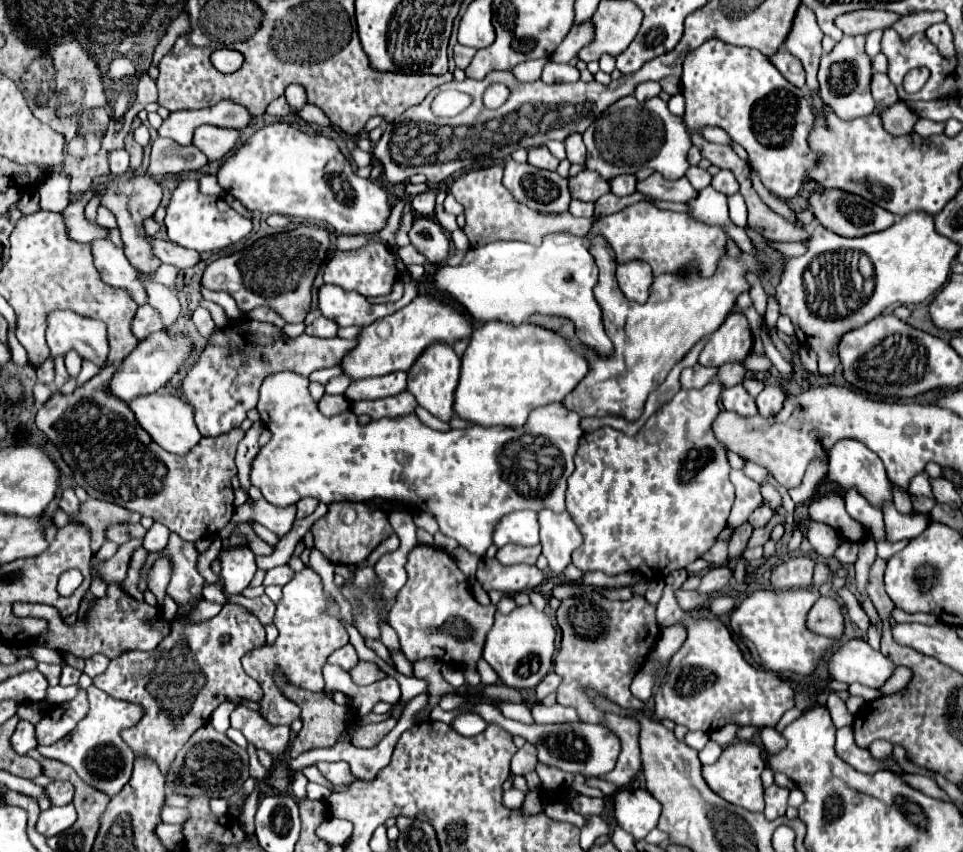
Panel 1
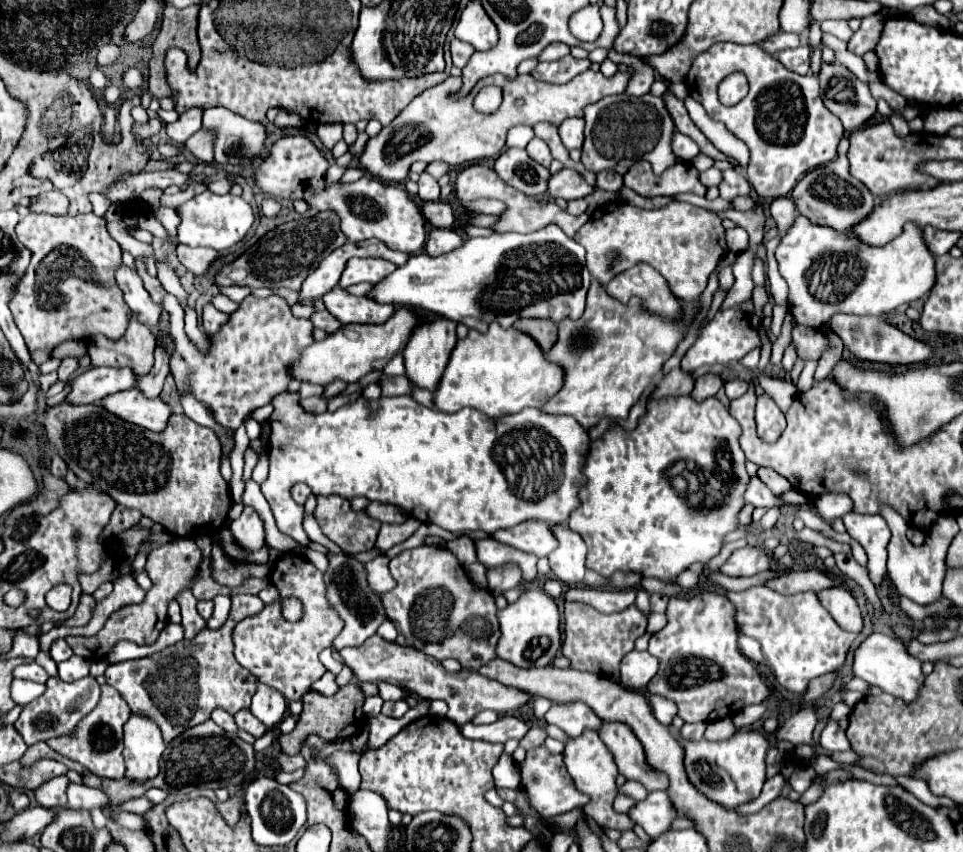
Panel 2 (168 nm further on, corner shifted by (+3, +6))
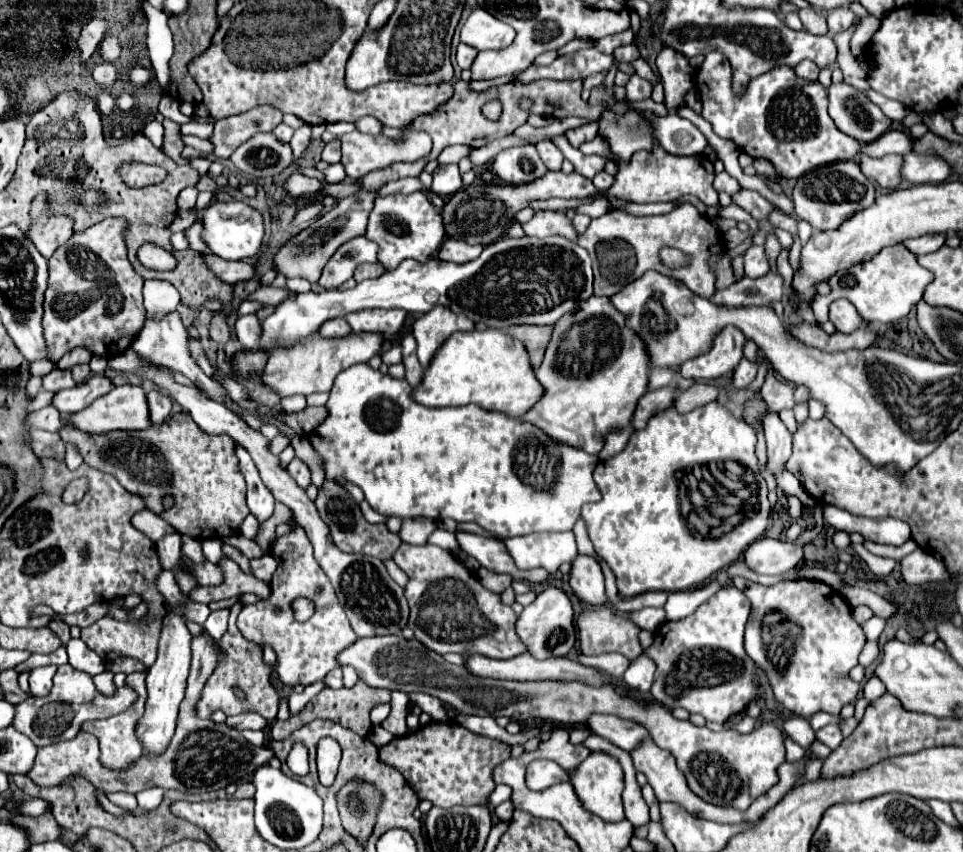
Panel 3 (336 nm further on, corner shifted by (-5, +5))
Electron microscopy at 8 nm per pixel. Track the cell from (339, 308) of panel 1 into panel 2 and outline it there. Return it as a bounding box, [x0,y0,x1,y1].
[322,286,394,324]

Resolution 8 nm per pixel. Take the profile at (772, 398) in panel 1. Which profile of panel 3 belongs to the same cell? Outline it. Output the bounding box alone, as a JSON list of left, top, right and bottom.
[764,413,792,475]

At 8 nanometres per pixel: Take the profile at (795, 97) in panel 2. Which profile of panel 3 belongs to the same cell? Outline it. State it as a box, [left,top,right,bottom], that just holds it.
[694,51,862,179]

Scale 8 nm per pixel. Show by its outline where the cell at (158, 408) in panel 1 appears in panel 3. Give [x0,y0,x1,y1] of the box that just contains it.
[66,385,150,435]

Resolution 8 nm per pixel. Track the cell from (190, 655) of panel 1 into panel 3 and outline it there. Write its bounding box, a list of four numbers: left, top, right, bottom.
[198,603,278,723]

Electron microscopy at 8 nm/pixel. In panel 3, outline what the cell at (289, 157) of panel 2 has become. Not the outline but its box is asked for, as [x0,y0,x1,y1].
[366,191,444,271]

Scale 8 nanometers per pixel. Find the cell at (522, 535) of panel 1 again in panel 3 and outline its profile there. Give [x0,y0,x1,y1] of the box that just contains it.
[504,531,578,573]

